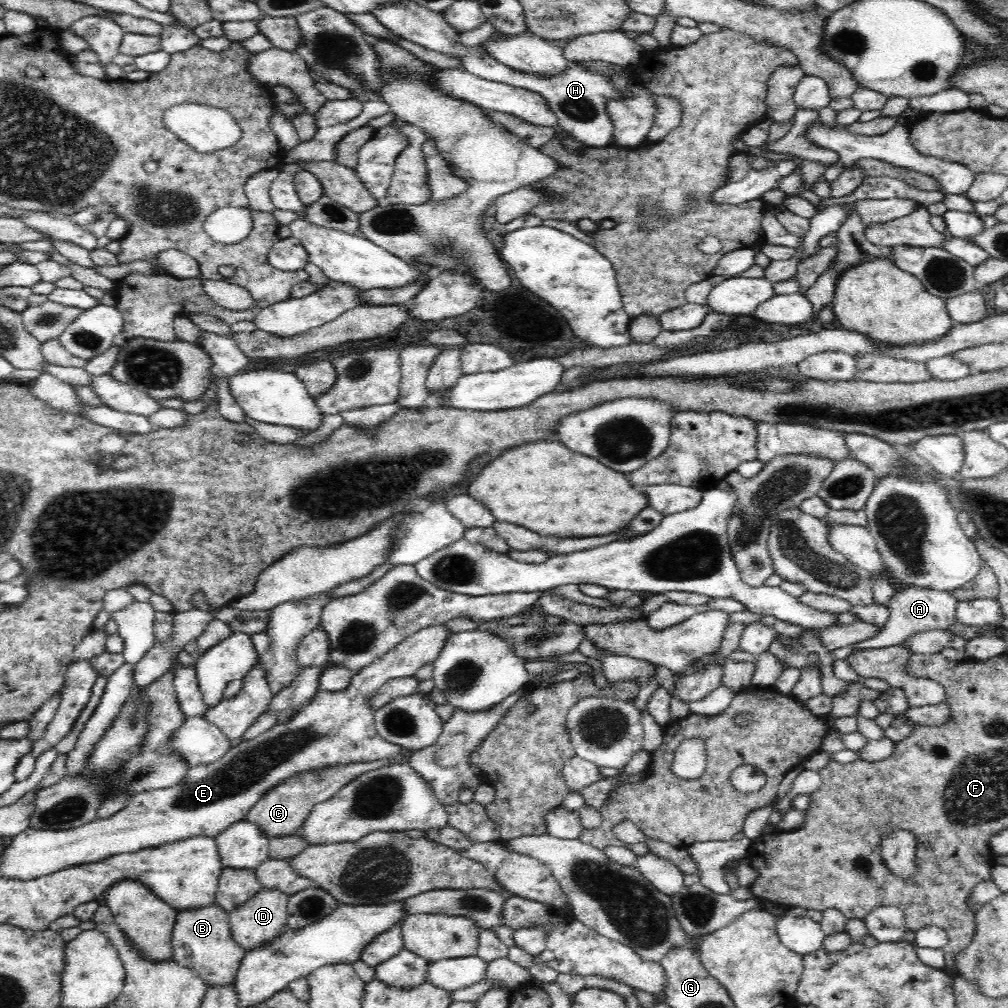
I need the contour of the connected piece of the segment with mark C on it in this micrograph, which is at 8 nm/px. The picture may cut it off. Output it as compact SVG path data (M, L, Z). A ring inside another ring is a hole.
M414 751L404 752L398 755L398 758L390 758L390 760L376 760L366 763L351 763L337 765L333 768L324 768L321 770L304 772L302 775L293 777L285 784L272 788L270 792L265 792L265 796L248 812L246 821L257 824L262 832L268 838L276 838L276 836L288 836L299 832L304 821L312 813L312 810L319 803L333 798L337 792L355 780L358 776L363 776L366 772L371 772L389 765L409 763Z

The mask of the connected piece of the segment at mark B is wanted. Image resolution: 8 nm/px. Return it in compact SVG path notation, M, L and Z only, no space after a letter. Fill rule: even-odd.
M215 901L204 908L186 908L176 912L172 930L173 958L178 964L191 968L209 986L235 984L240 960L247 952L234 939L229 923L229 913Z

